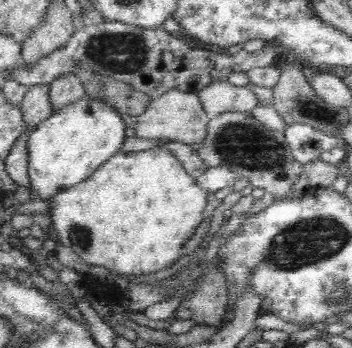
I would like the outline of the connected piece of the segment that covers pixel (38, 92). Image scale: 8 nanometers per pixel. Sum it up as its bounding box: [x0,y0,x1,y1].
[21,84,55,127]

